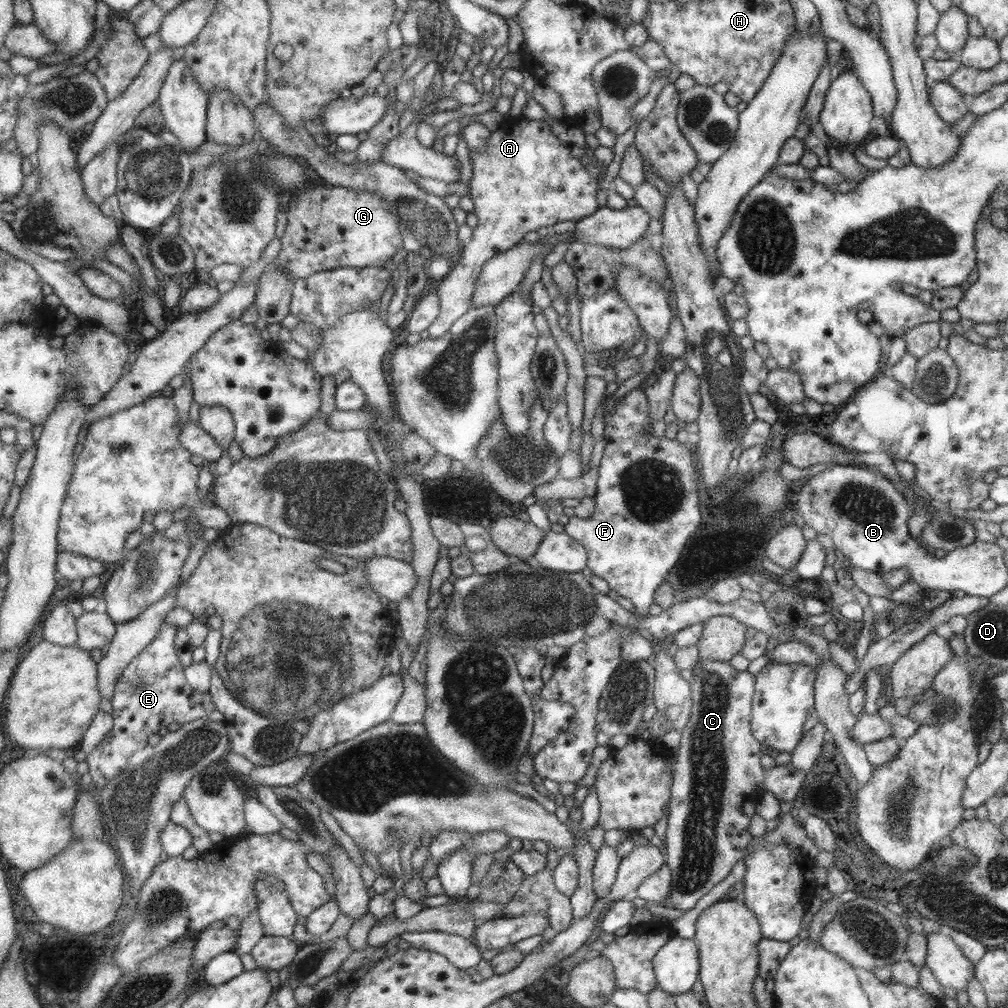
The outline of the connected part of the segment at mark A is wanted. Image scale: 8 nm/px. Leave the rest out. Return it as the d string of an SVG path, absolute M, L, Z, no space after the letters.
M512 117L504 120L501 127L497 127L494 132L490 132L485 154L469 152L471 178L469 178L468 196L473 201L474 214L478 221L472 228L472 237L464 243L457 261L453 263L445 278L432 284L439 297L439 314L426 328L430 338L445 334L451 324L471 307L470 302L476 287L477 275L489 258L519 243L523 240L525 232L535 231L541 226L550 229L556 222L564 220L578 221L599 209L595 198L598 190L597 179L589 176L583 159L571 157L570 147L559 142L545 121L541 119L524 121Z

